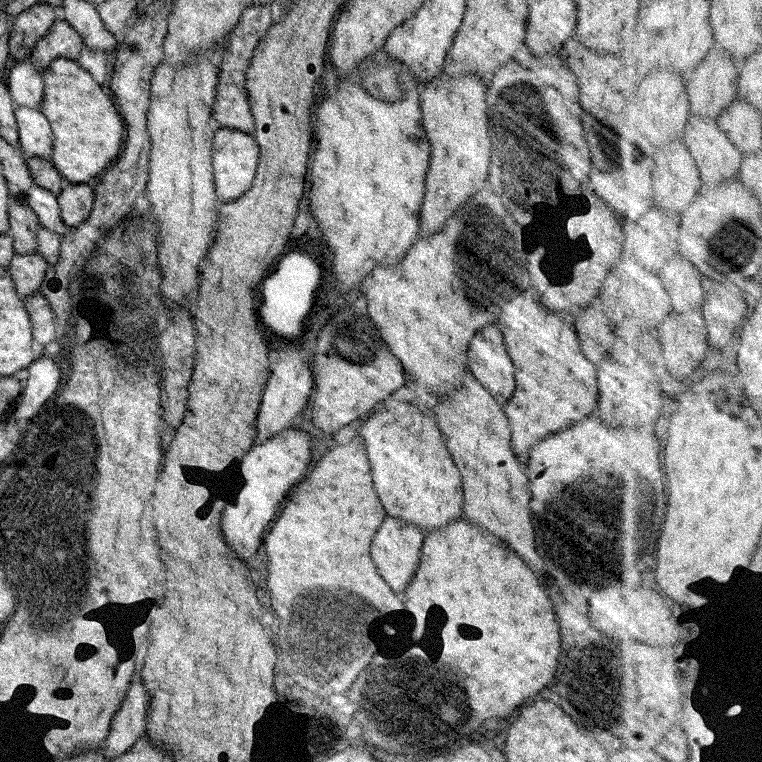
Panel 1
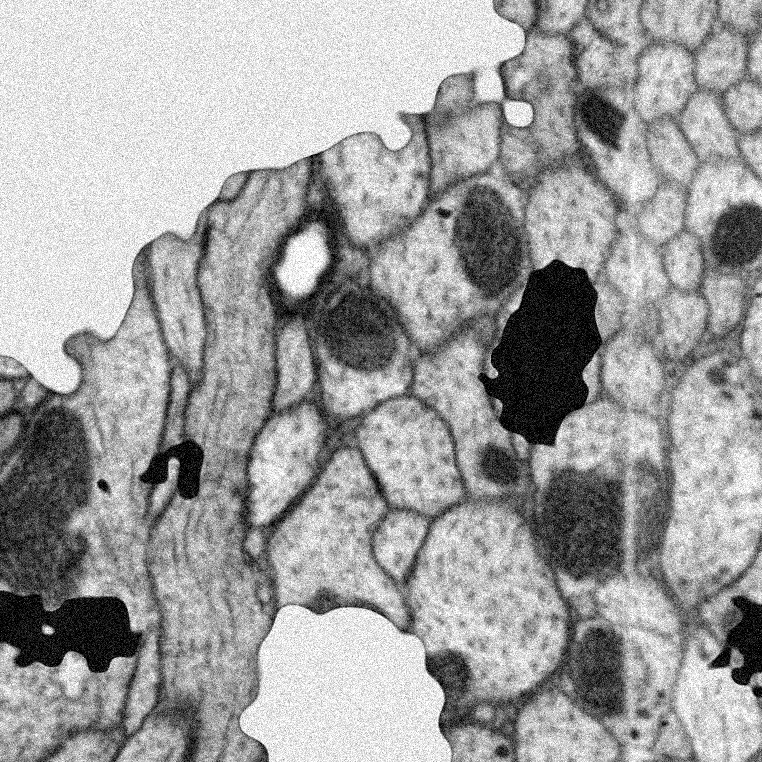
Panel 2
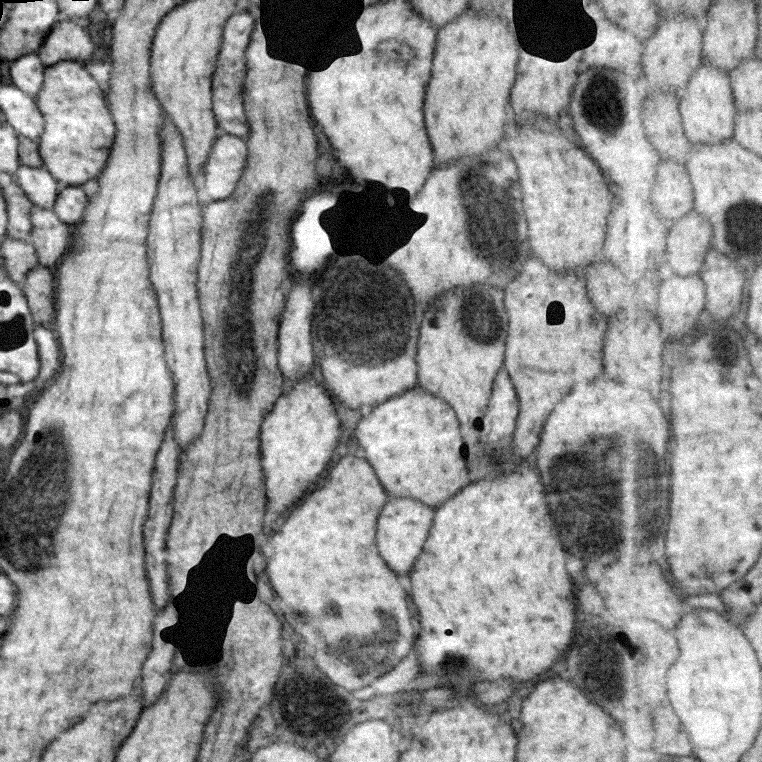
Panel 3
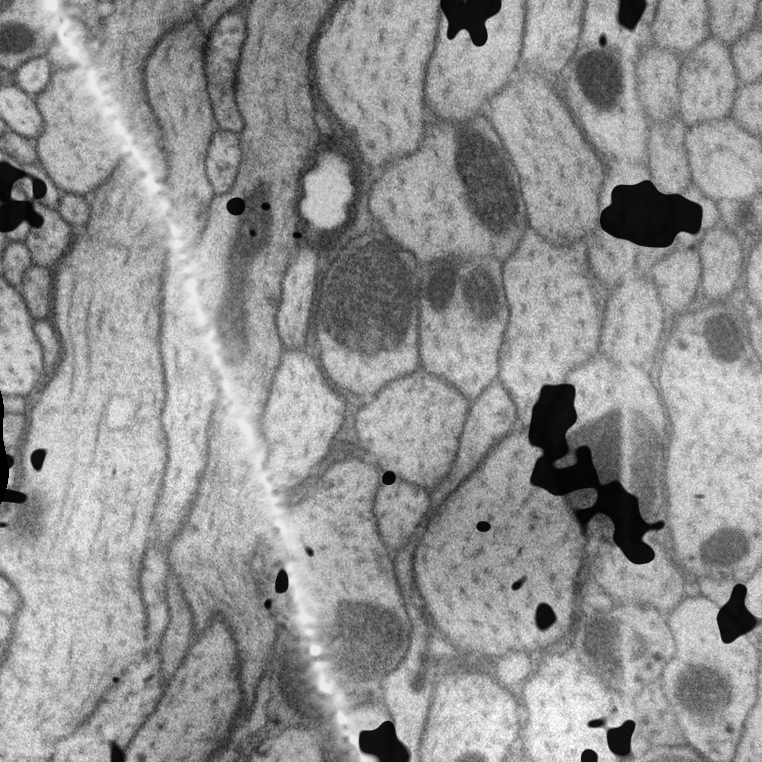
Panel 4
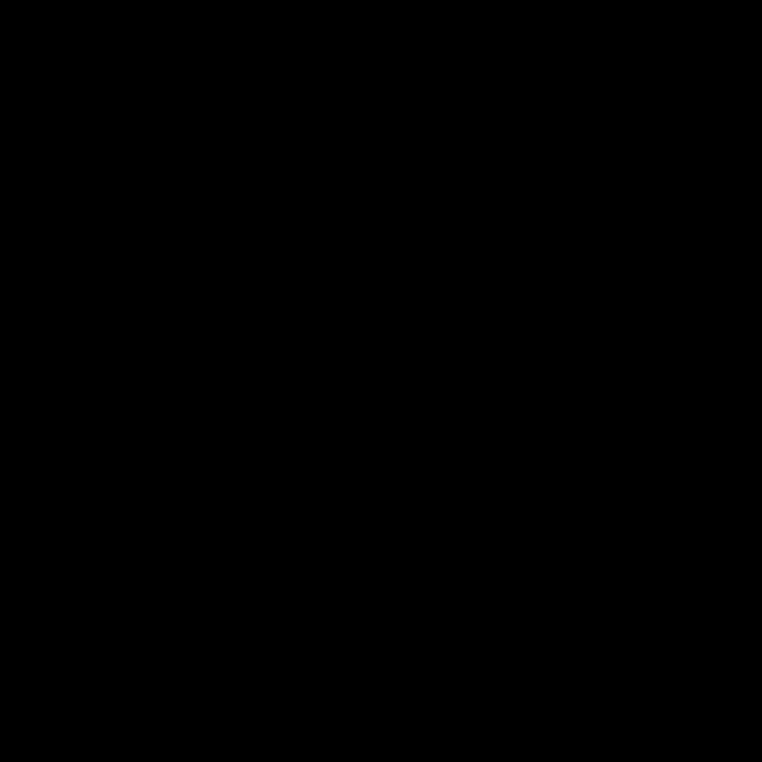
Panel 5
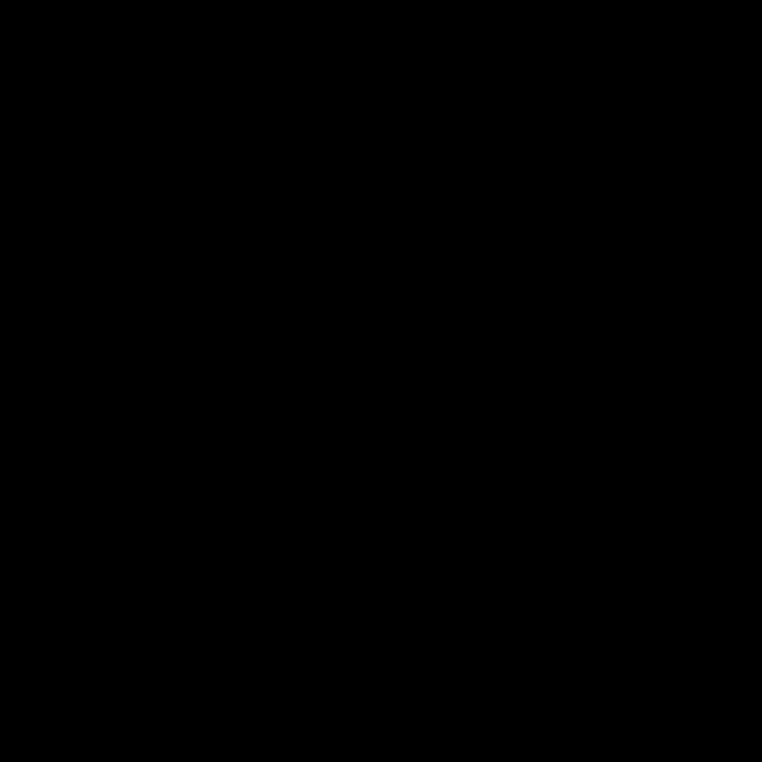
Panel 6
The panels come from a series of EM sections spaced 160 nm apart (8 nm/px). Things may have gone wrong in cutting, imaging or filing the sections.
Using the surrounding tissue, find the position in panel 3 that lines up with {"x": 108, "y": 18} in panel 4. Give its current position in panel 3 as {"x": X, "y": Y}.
{"x": 111, "y": 23}

